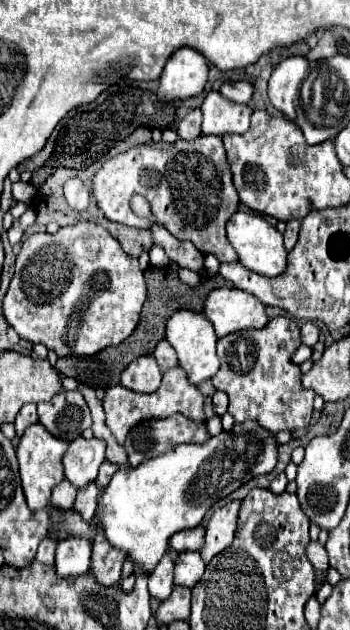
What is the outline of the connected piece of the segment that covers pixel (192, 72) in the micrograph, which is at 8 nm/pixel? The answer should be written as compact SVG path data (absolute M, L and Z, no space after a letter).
M178 49L168 59L162 77L158 97L162 101L176 101L196 97L204 91L208 81L208 63L196 49Z

